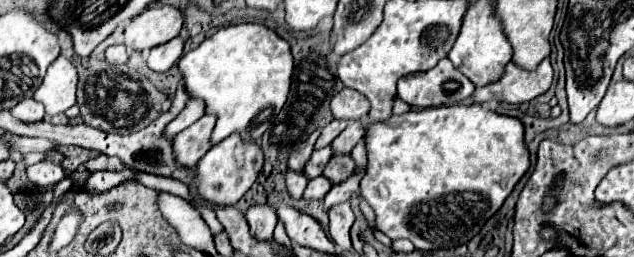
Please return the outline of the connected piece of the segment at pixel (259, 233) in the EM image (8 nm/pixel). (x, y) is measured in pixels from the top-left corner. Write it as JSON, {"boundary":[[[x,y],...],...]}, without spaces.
{"boundary":[[[259,205],[259,207],[251,207],[245,213],[249,227],[251,227],[251,235],[259,241],[271,241],[273,239],[273,229],[277,225],[277,215],[271,207]]]}

